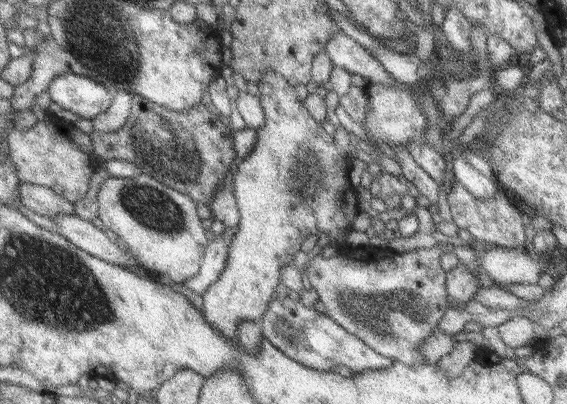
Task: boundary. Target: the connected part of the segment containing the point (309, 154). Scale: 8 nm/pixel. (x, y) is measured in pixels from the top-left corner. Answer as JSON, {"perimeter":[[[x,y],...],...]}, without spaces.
{"perimeter":[[[266,70],[256,84],[264,124],[255,131],[256,142],[252,150],[234,168],[234,191],[241,213],[239,230],[229,246],[224,272],[203,295],[203,315],[232,344],[240,344],[240,322],[258,322],[267,311],[279,284],[280,271],[286,265],[293,264],[293,255],[299,251],[302,241],[308,235],[318,236],[320,233],[326,233],[329,239],[336,239],[340,233],[352,230],[352,219],[358,213],[357,199],[348,182],[349,164],[338,154],[334,138],[308,114],[305,106],[296,99],[294,89],[280,74]]]}

